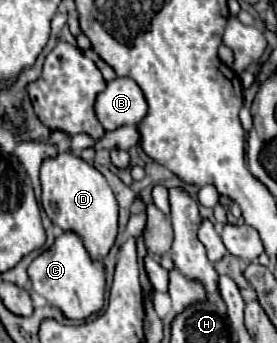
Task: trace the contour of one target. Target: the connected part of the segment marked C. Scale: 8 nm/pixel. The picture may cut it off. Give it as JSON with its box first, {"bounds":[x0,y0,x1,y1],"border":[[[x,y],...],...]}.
{"bounds":[28,232,104,318],"border":[[[62,232],[48,250],[44,250],[40,256],[32,260],[32,264],[28,266],[28,276],[32,280],[34,290],[40,296],[44,296],[50,304],[60,308],[66,318],[88,318],[90,314],[98,312],[104,304],[104,262],[90,258],[76,232]]]}

